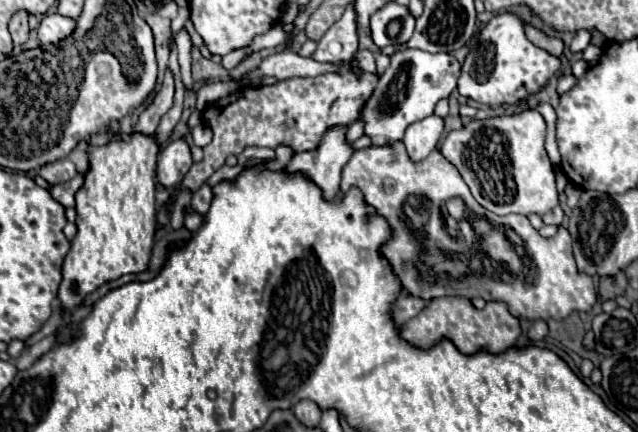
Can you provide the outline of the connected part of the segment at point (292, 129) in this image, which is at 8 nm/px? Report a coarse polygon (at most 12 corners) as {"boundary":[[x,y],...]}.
{"boundary":[[377,74],[243,86],[213,102],[197,190],[245,146],[313,150],[349,126]]}

